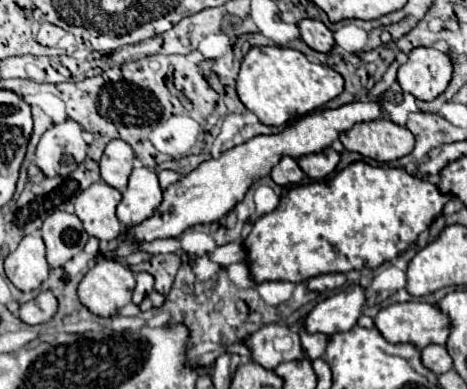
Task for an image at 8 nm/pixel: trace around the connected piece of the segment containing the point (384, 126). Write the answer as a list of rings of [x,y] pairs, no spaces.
[[[389,119],[357,123],[347,133],[341,133],[339,141],[347,151],[361,153],[363,157],[379,163],[389,163],[409,155],[415,147],[415,137],[411,137],[411,131]]]

